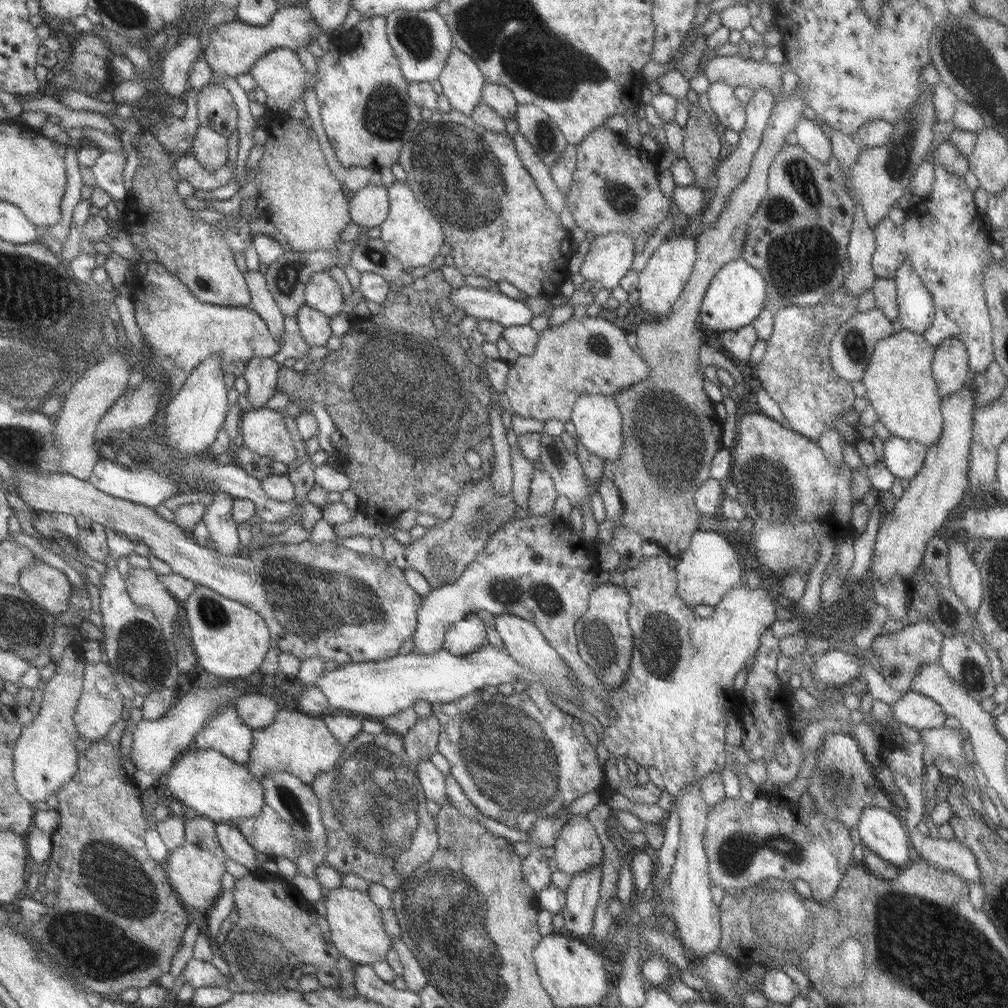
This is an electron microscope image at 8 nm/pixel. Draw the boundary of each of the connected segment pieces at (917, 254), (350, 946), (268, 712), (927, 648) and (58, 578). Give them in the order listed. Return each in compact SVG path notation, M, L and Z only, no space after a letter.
M933 162L933 184L928 193L927 214L925 214L925 204L923 204L923 212L919 220L915 222L904 220L903 224L896 226L886 217L875 225L873 228L874 251L870 258L870 265L875 276L891 279L895 275L895 269L903 261L909 261L911 269L915 271L919 281L930 294L930 301L934 308L933 319L920 336L933 348L936 348L939 342L949 338L959 340L966 350L970 374L978 374L994 361L991 328L985 298L983 298L981 279L983 279L983 267L993 261L987 246L995 240L991 236L990 229L986 227L983 214L977 212L973 204L972 192L967 189L962 176L951 174L941 164Z
M346 887L331 889L323 899L326 919L330 924L331 938L339 953L359 965L373 965L386 961L393 950L393 940L383 926L382 909L375 906L367 892Z
M254 693L239 698L236 708L242 721L254 730L258 730L270 725L283 706L275 696L271 698L271 696Z
M918 621L905 625L899 631L879 632L879 635L872 640L871 652L879 660L881 666L880 674L889 688L895 692L906 693L911 686L911 680L921 664L937 662L939 658L943 634L926 621Z
M35 563L23 569L18 586L51 615L69 611L73 585L63 572L49 564Z

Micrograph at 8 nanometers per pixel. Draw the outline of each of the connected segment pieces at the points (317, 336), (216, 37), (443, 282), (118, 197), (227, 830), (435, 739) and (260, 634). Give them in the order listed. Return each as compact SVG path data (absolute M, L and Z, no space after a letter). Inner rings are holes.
M303 305L296 316L297 322L299 322L299 331L302 331L302 336L309 347L325 347L329 338L333 336L331 324L329 324L330 317L307 305Z
M305 4L283 6L267 26L251 26L239 20L211 26L209 44L203 55L215 72L213 79L223 80L227 76L237 77L249 73L259 58L275 48L289 48L289 50L297 50L303 46L308 48L309 42L317 39L323 32L323 28L313 20Z
M441 268L429 271L424 277L415 279L411 284L403 286L401 289L396 291L394 289L393 291L389 290L387 300L382 304L383 313L367 317L351 317L351 328L341 338L341 348L333 352L335 354L333 360L336 363L334 373L329 374L329 372L323 372L320 369L317 372L299 373L284 365L281 366L281 371L279 372L278 391L289 394L292 403L297 404L302 409L303 414L312 414L310 403L315 402L323 406L333 418L335 425L337 425L337 428L341 431L343 437L345 437L345 443L347 443L347 456L337 457L339 471L346 473L353 480L352 490L361 499L361 504L364 507L363 513L380 520L382 523L388 522L391 525L403 511L409 509L433 516L439 522L446 521L451 518L453 511L455 511L455 503L457 503L459 491L467 484L478 484L483 478L488 477L494 468L494 452L490 439L490 423L488 418L488 408L490 408L491 402L488 398L488 387L481 380L479 368L469 359L468 350L465 350L459 344L458 338L452 338L443 328L439 328L436 322L437 317L443 317L445 321L459 326L460 321L464 319L455 317L452 314L451 317L447 317L445 312L445 302L448 296L453 294L453 290L453 286L444 277ZM419 338L425 340L421 344L425 344L425 346L429 344L429 348L433 348L433 352L431 350L427 352L427 364L415 364L415 362L421 362L421 352L415 352L415 344L419 342ZM469 448L476 449L479 455L481 465L477 470L469 468L465 461L465 452Z
M126 150L105 151L91 167L96 186L108 192L115 201L124 204L127 188L123 184L123 168L127 160Z
M219 823L216 827L219 843L226 856L234 862L242 864L250 871L261 868L257 860L257 850L248 842L245 834L231 823Z
M432 713L427 718L419 719L406 735L401 736L407 754L415 763L425 762L438 752L441 731L441 721L435 713Z
M197 585L185 602L185 611L192 649L198 664L205 671L220 678L240 679L261 669L271 650L272 636L266 620L251 607Z

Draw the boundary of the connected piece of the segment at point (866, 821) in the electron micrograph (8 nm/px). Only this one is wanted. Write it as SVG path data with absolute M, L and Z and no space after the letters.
M863 808L856 829L863 848L884 862L902 867L911 861L913 853L903 821L887 810Z

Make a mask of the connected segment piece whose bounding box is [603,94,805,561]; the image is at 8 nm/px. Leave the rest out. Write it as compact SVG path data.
M788 94L787 98L774 101L769 118L753 159L749 163L747 175L743 181L729 191L725 197L723 209L717 215L717 222L711 227L705 227L695 238L695 262L683 290L679 293L665 316L655 320L645 320L632 327L637 336L638 356L647 364L649 375L642 382L625 388L622 394L614 395L615 405L621 418L621 454L615 460L604 461L603 477L607 478L621 497L621 516L616 526L634 530L643 542L655 543L662 551L667 552L669 560L679 557L681 551L687 547L691 534L699 530L699 510L693 504L693 493L696 487L709 479L708 471L713 455L722 447L722 421L716 417L712 402L707 399L702 387L702 374L695 372L698 364L699 347L703 344L705 335L702 329L695 324L701 301L707 284L711 278L727 262L740 258L747 220L753 216L761 200L766 196L768 168L773 157L785 143L785 138L793 132L795 124L801 120L803 101L801 95Z

